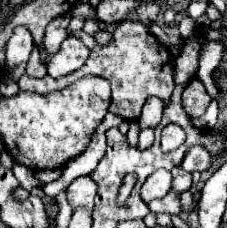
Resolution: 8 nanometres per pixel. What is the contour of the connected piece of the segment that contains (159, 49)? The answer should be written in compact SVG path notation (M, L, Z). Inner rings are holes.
M122 20L120 24L116 24L114 32L112 32L112 40L106 46L94 46L90 50L90 56L86 60L86 64L82 68L78 68L76 72L62 76L62 78L30 78L30 76L22 76L18 80L20 90L26 92L36 92L36 94L48 94L54 90L62 90L68 84L80 80L82 76L88 74L96 74L106 78L112 84L112 106L110 112L122 116L128 122L138 120L140 110L146 102L146 98L156 96L164 102L164 106L170 104L170 96L174 90L174 64L172 64L172 54L168 48L164 48L158 38L154 34L150 34L148 26L144 26L142 22L134 22L134 20Z

